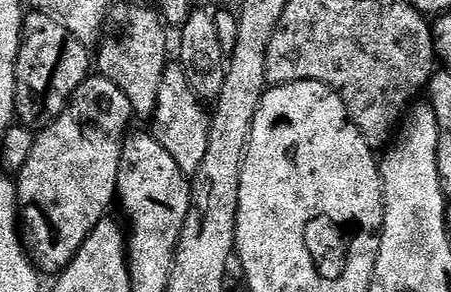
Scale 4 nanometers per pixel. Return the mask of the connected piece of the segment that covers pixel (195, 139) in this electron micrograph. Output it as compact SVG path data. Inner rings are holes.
M178 63L168 64L165 75L161 75L161 88L157 90L157 107L155 114L149 118L149 132L165 151L169 151L173 163L181 167L181 171L194 175L197 167L205 160L205 151L209 147L209 131L211 118L204 102L189 87L189 79L185 79L185 71Z

